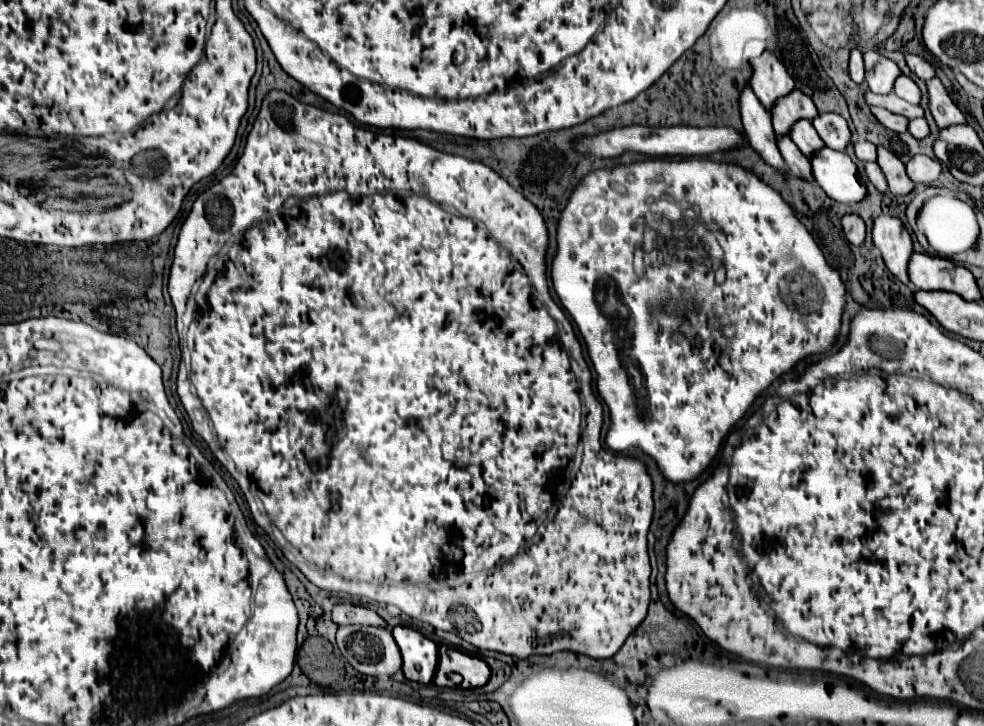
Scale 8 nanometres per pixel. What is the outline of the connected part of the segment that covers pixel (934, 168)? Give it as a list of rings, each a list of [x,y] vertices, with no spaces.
[[[922,154],[912,156],[906,164],[906,172],[910,180],[916,184],[932,184],[934,180],[938,180],[940,170],[942,170],[942,164],[938,160],[932,160]]]

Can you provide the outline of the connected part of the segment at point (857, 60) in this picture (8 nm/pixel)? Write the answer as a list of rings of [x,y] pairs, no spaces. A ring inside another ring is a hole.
[[[858,48],[850,52],[850,76],[856,84],[864,80],[864,62],[862,62],[862,52]]]

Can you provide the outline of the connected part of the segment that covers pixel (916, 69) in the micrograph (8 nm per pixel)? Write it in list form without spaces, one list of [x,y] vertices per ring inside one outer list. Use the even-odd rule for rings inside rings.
[[[906,54],[906,64],[908,64],[908,68],[910,68],[920,80],[930,80],[930,78],[934,76],[934,68],[932,68],[922,56]]]

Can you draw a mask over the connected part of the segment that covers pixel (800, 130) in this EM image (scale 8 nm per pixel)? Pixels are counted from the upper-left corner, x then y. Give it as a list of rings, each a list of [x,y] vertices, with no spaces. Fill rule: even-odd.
[[[796,122],[794,124],[794,144],[807,157],[812,156],[816,150],[820,150],[820,146],[824,146],[824,142],[820,140],[820,136],[816,134],[816,130],[810,122]]]

